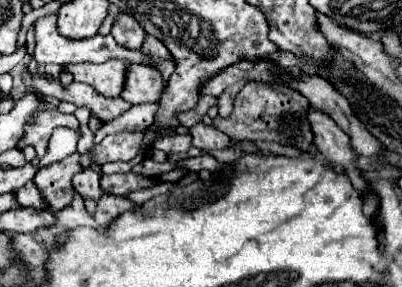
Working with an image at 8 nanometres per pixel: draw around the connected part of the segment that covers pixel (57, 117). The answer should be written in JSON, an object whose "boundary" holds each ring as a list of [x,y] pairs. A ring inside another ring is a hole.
{"boundary":[[[46,108],[46,110],[38,110],[32,120],[26,124],[24,128],[24,136],[18,140],[16,148],[22,150],[26,146],[32,146],[36,150],[36,156],[42,158],[48,150],[48,140],[52,136],[52,130],[64,126],[64,128],[72,128],[80,134],[80,126],[74,114],[62,114],[56,108]]]}

